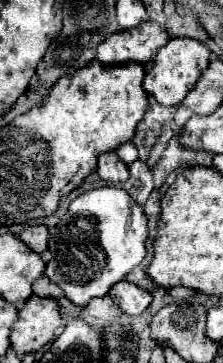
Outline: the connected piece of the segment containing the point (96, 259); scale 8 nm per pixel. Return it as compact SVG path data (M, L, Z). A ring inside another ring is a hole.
M105 186L85 192L71 200L69 210L61 216L59 224L55 226L49 238L49 252L53 254L53 258L47 262L45 274L63 290L63 294L73 304L87 304L95 296L105 296L115 282L123 280L137 264L143 262L143 258L147 256L145 250L147 238L149 238L147 214L135 200L131 200L131 196L123 188Z

